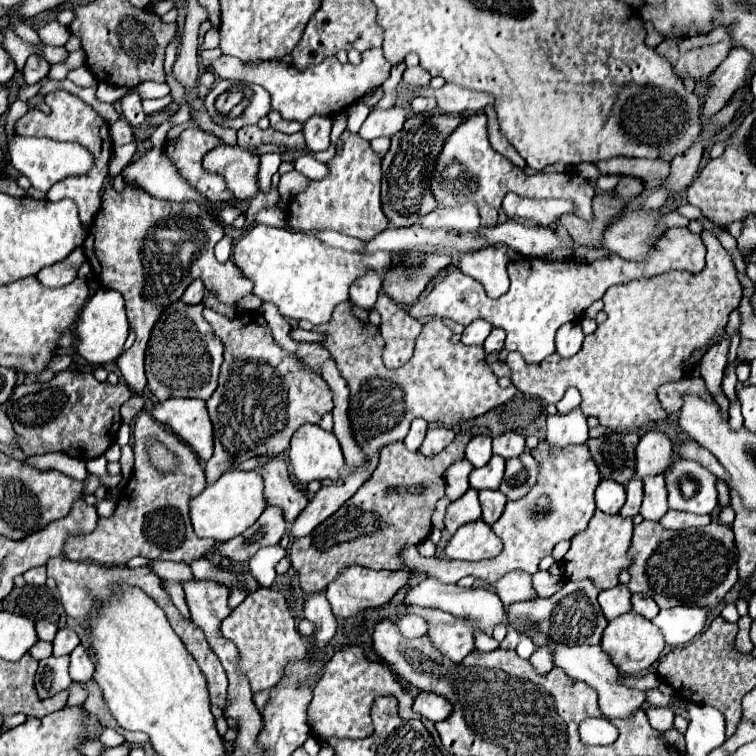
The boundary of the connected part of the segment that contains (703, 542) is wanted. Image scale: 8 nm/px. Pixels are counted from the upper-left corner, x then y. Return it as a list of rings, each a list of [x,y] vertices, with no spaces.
[[[642,521],[634,527],[630,557],[634,561],[628,569],[632,577],[628,583],[630,593],[652,597],[660,609],[672,609],[676,605],[716,607],[738,581],[734,533],[728,525],[720,523],[686,531],[670,531],[660,523]]]

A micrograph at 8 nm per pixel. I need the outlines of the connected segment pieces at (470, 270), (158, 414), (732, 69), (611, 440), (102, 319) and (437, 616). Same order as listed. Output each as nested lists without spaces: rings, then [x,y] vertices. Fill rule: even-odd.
[[[494,245],[488,249],[472,251],[462,255],[458,269],[476,281],[480,281],[488,293],[488,297],[498,299],[510,287],[510,279],[506,273],[508,265],[508,249],[502,245]]]
[[[166,399],[154,405],[152,417],[168,425],[192,451],[208,461],[212,457],[212,421],[206,403],[200,399]]]
[[[732,49],[728,57],[718,65],[718,69],[708,77],[706,91],[704,91],[704,103],[702,103],[702,115],[710,117],[716,111],[720,111],[734,91],[744,85],[744,79],[748,77],[748,65],[752,61],[752,55],[746,49]]]
[[[610,433],[606,437],[602,435],[598,439],[588,439],[586,445],[590,447],[594,461],[600,465],[602,477],[626,485],[634,477],[634,449],[638,441],[638,433]]]
[[[98,289],[82,307],[76,321],[76,347],[78,353],[94,365],[104,365],[120,357],[124,341],[128,337],[128,317],[124,299],[118,291]]]
[[[407,606],[407,613],[422,615],[430,623],[428,637],[432,645],[452,663],[460,663],[474,649],[474,625],[472,621],[460,621],[450,613],[437,608]]]

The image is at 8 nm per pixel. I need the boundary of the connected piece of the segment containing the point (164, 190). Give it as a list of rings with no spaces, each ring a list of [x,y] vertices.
[[[152,149],[138,161],[132,161],[122,171],[122,177],[126,183],[140,185],[152,197],[168,201],[196,201],[214,213],[212,205],[200,193],[196,193],[196,189],[192,189],[180,177],[180,173],[176,173],[176,167],[172,161],[168,161],[164,149]]]

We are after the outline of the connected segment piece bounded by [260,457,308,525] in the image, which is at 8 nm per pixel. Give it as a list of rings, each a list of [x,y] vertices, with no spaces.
[[[272,457],[262,465],[264,479],[264,499],[266,505],[276,505],[284,513],[284,521],[290,525],[308,505],[308,499],[302,491],[294,487],[288,475],[288,463],[280,457]]]

